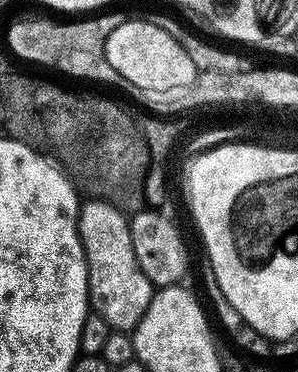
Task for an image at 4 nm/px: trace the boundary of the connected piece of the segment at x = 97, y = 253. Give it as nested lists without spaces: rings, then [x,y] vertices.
[[[89,199],[80,206],[77,230],[89,268],[89,303],[92,312],[98,313],[110,330],[132,331],[143,319],[151,303],[155,286],[143,275],[129,230],[130,218],[110,201]]]

